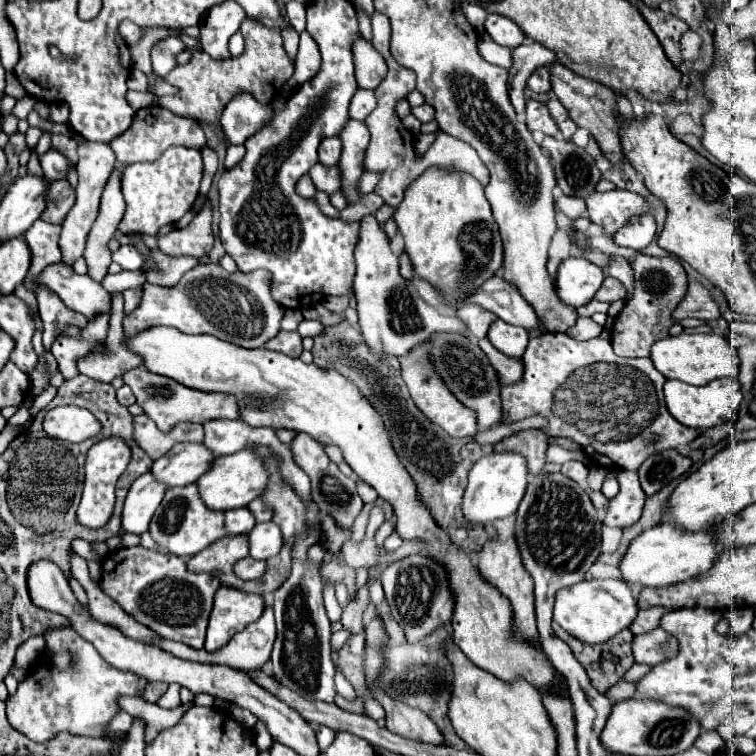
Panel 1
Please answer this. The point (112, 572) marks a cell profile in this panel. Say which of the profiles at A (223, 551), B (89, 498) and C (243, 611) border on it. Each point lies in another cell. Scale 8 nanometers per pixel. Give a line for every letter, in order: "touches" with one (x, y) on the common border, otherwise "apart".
A: touches (201, 571)
B: apart
C: touches (209, 616)

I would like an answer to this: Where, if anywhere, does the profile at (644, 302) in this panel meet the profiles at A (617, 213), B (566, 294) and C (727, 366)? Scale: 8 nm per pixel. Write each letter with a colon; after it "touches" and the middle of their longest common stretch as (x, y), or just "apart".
A: apart
B: apart
C: touches (655, 343)

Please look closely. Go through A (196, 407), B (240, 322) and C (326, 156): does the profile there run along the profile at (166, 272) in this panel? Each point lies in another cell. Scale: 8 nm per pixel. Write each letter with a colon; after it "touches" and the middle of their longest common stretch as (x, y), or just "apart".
A: apart
B: touches (178, 280)
C: apart

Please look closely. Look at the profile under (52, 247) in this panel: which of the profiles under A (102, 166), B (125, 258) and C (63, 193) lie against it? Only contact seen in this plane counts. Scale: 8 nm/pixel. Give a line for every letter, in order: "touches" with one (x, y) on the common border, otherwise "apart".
A: touches (58, 243)
B: apart
C: touches (50, 222)

